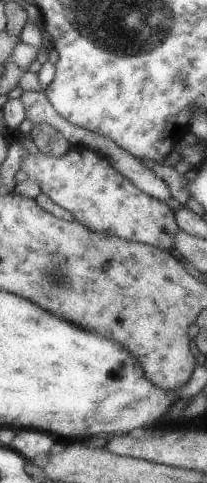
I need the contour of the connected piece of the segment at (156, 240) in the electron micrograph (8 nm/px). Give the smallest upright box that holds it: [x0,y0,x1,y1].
[20,146,179,253]

